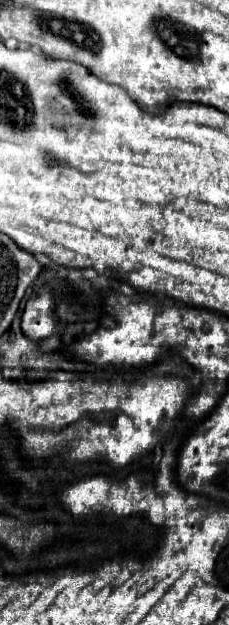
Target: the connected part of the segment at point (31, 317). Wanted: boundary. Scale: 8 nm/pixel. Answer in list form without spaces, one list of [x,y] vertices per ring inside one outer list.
[[[50,292],[32,294],[22,312],[22,334],[28,340],[44,340],[54,334],[58,316],[54,312],[54,298]]]

